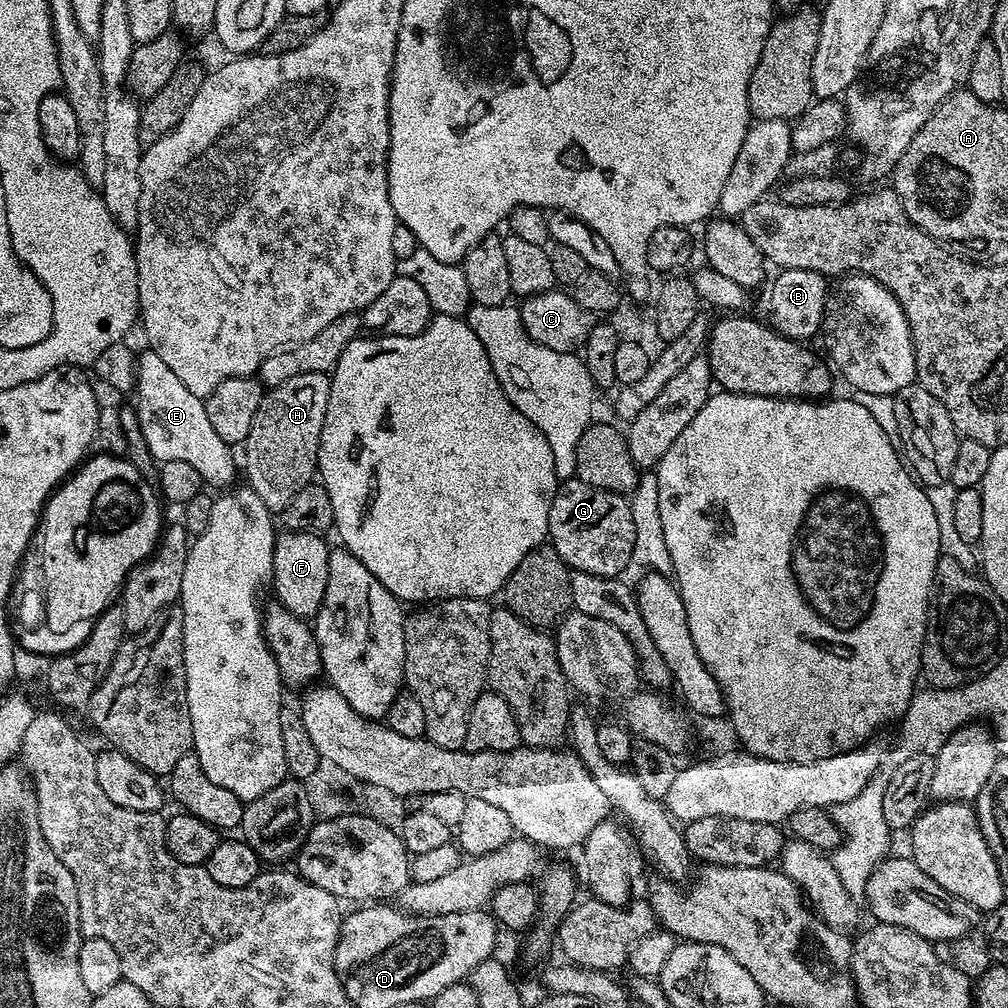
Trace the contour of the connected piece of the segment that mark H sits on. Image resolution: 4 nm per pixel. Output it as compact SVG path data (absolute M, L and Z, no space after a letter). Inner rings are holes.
M327 372L298 374L298 378L282 382L282 386L267 389L258 406L258 414L254 414L254 422L250 422L250 434L242 445L242 472L248 475L247 487L262 498L273 514L283 512L294 494L313 483L317 475L318 446L331 385Z

